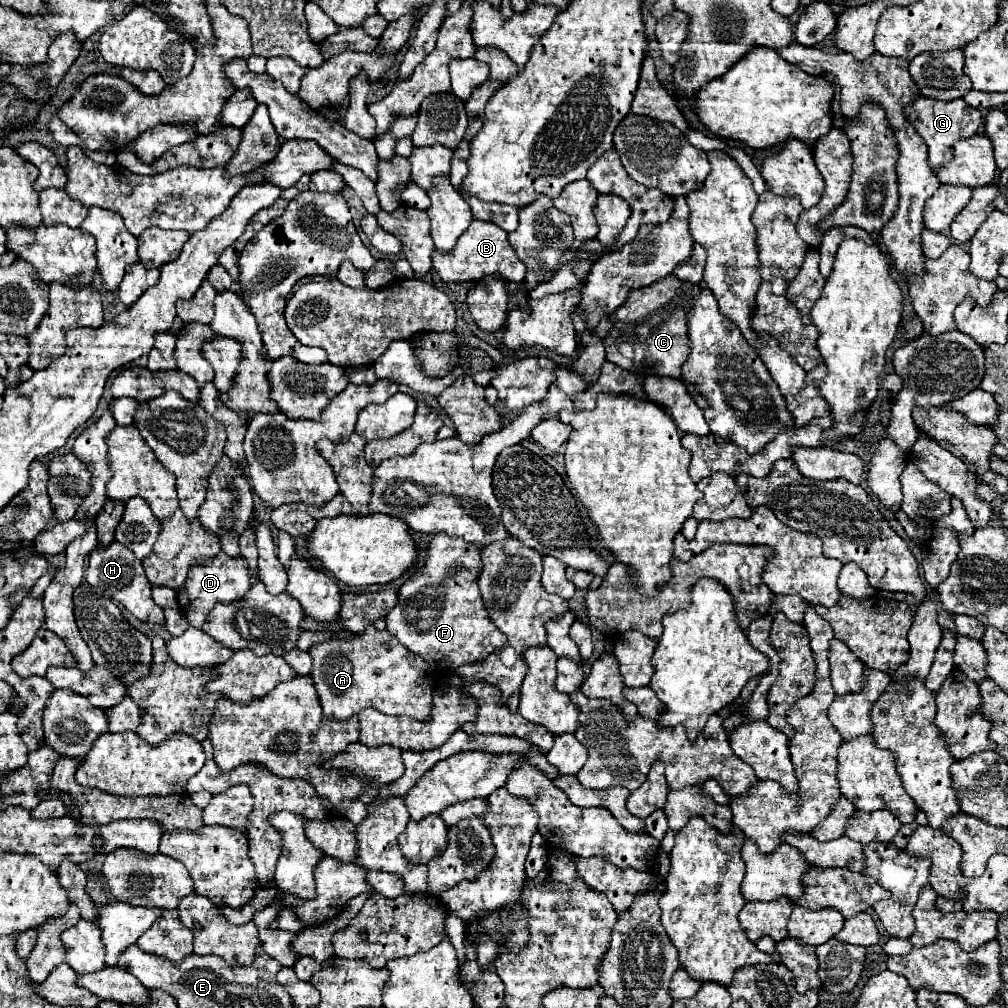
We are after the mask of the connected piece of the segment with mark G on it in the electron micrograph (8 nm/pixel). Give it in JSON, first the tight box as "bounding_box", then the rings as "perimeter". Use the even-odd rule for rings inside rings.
{"bounding_box":[905,96,981,170],"perimeter":[[[921,96],[915,102],[911,102],[911,106],[905,106],[905,116],[915,126],[915,130],[925,140],[925,144],[929,146],[929,166],[933,170],[953,158],[953,144],[957,140],[977,134],[977,130],[981,126],[981,112],[977,108],[969,106],[965,100],[939,102],[939,100]]]}

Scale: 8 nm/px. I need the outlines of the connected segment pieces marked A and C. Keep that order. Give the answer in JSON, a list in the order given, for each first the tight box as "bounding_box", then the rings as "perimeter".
[{"bounding_box":[309,624,437,722],"perimeter":[[[373,624],[367,626],[365,632],[351,636],[351,638],[329,638],[327,642],[319,642],[311,646],[309,650],[313,658],[311,678],[315,680],[315,688],[321,698],[323,714],[327,718],[349,718],[357,714],[363,708],[375,708],[389,716],[409,716],[421,722],[431,720],[431,700],[433,700],[433,688],[437,682],[435,670],[417,654],[409,652],[403,644],[397,642],[393,634],[387,630],[377,630]]]},{"bounding_box":[605,274,701,378],"perimeter":[[[673,274],[645,288],[631,290],[625,304],[617,308],[609,318],[613,328],[605,336],[607,362],[621,366],[623,370],[647,376],[669,376],[681,378],[681,366],[689,356],[689,334],[687,334],[687,312],[697,298],[701,286],[681,282]]]}]

